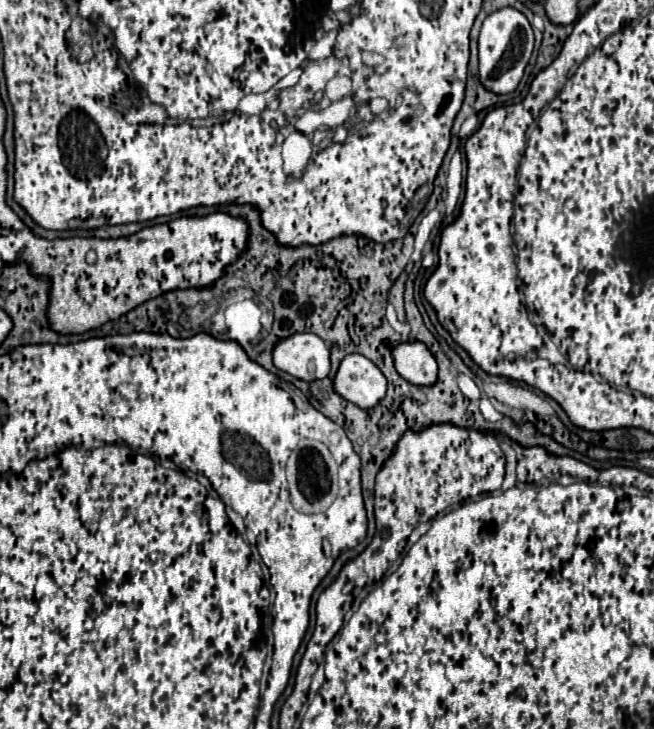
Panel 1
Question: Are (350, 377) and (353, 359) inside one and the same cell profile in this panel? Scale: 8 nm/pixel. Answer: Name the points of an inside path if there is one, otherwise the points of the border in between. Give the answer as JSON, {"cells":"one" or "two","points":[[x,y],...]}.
{"cells":"one","points":[[346,380]]}

